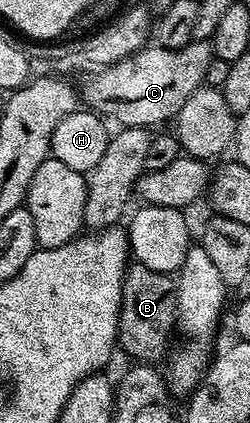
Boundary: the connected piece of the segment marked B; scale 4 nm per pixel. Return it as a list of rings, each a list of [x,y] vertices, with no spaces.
[[[137,262],[126,269],[122,287],[122,305],[118,315],[118,343],[133,359],[138,362],[158,362],[167,355],[176,332],[178,318],[178,294],[176,280],[171,273],[148,270],[148,266]]]

